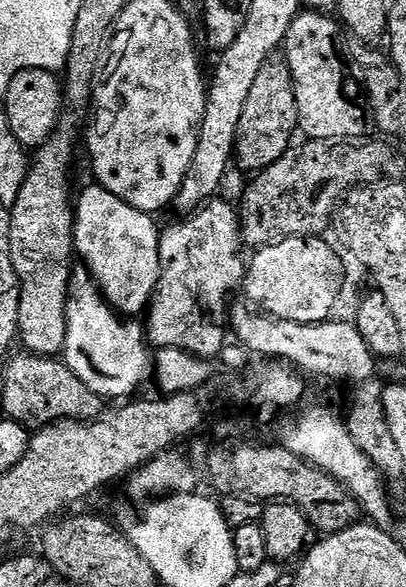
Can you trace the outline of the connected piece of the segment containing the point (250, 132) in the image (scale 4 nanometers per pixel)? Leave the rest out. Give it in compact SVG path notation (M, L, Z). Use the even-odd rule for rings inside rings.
M262 66L259 70L259 75L251 86L251 94L247 94L247 102L243 106L237 127L236 159L241 159L247 167L257 168L256 170L270 168L276 160L281 160L294 143L293 132L295 136L298 131L293 79L284 67L273 67Z

